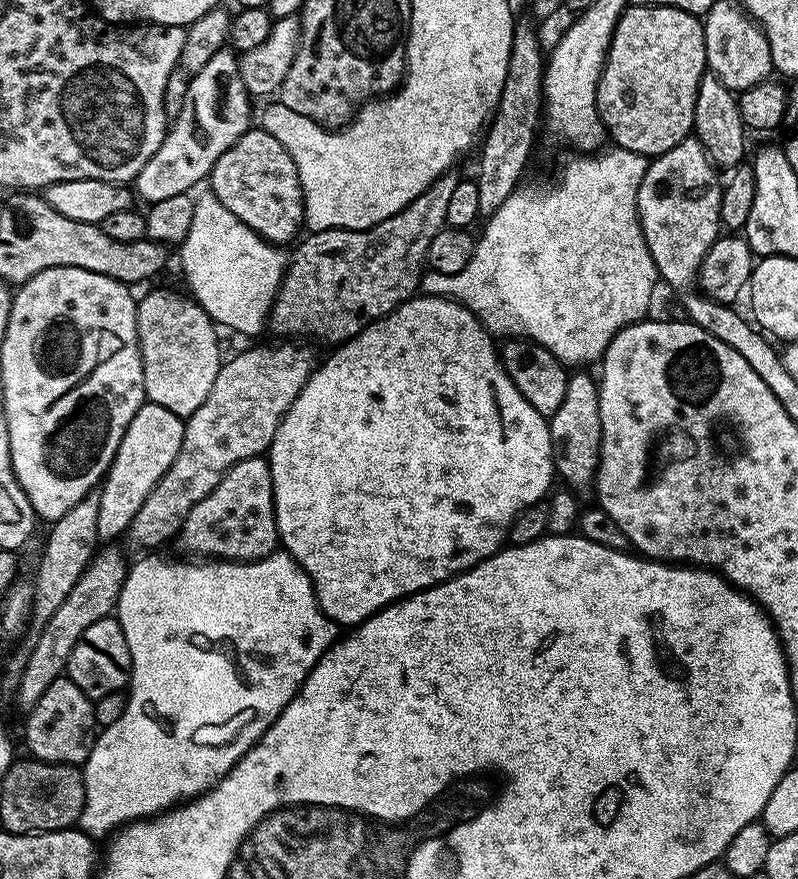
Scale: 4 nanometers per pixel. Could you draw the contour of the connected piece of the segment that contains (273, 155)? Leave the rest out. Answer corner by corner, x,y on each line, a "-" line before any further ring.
249,127
248,132
242,134
242,138
238,138
238,142
234,142
234,146
230,146
214,162
210,177
211,184
211,195
216,196
218,202
222,202
222,206
226,206
230,214
234,214
234,218
242,218
242,222
246,222
246,226
250,226
262,239
269,240
277,246
288,246
288,243
291,245
301,235
300,228
305,227
304,195
300,189
298,166
294,166
294,158
286,154
282,142
278,142
278,138
274,138
263,128

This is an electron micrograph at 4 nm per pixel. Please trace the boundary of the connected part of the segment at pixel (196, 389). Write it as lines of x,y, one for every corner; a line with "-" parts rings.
148,292
139,297
136,305
136,329
140,339
140,357
142,358
142,374
144,375
144,395
147,403
166,406
181,418
187,418
206,402
206,394
214,386
214,378
218,378
218,370
222,363
220,356
220,340
216,337
217,325
206,314
201,304
197,304
191,295
179,296
176,292

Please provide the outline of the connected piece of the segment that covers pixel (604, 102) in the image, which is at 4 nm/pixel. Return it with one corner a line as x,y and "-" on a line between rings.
627,7
624,13
618,18
618,26
612,35
608,57
604,63
604,73
600,75
598,90
596,91
596,114
604,124
605,133
610,137
611,143
617,148
625,148
631,152
637,152
649,158
655,158
666,154
678,142
689,139
693,135
694,129
694,102
698,98
698,86
700,80
706,74
708,63
706,62
706,42
704,41
704,26
701,17
691,16
677,8
634,8

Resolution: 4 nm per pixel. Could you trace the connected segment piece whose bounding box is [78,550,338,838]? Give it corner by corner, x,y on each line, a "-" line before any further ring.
277,550
261,560
222,560
204,558
199,562
188,560
167,560
160,554
144,554
137,564
133,563
120,591
116,603
115,619
122,626
122,634
126,634
126,646
130,646
132,659
132,679
127,689
126,710
122,710
122,718
97,735
94,746
87,760
82,765
84,774
84,809
78,821
81,832
93,838
108,838
117,830
134,820
147,820
159,816
178,804
195,800
203,792
209,792
215,784
219,784
233,766
235,766
254,745
270,730
270,726
286,710
286,706
298,694
310,670
327,654
337,639
337,625
320,609
316,591
306,570
283,550

